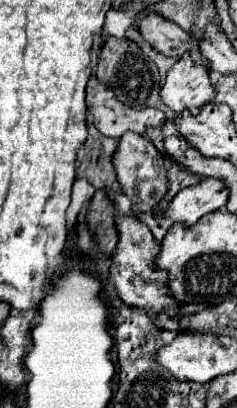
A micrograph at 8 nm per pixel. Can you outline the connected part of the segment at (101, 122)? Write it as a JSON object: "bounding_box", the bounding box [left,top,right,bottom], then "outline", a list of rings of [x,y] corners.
{"bounding_box":[86,79,166,137],"outline":[[[90,79],[86,87],[86,107],[92,113],[94,127],[106,137],[122,137],[126,131],[144,135],[148,129],[164,129],[166,115],[158,109],[134,109],[122,105],[112,89],[98,79]]]}

